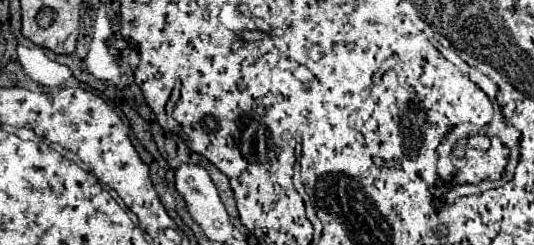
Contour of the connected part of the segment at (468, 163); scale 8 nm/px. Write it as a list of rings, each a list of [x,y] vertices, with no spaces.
[[[491,138],[489,150],[478,150],[467,145],[467,139],[460,139],[457,144],[464,148],[462,157],[452,157],[456,168],[453,182],[459,184],[481,184],[483,180],[499,180],[505,172],[509,150],[501,144],[499,138]]]

